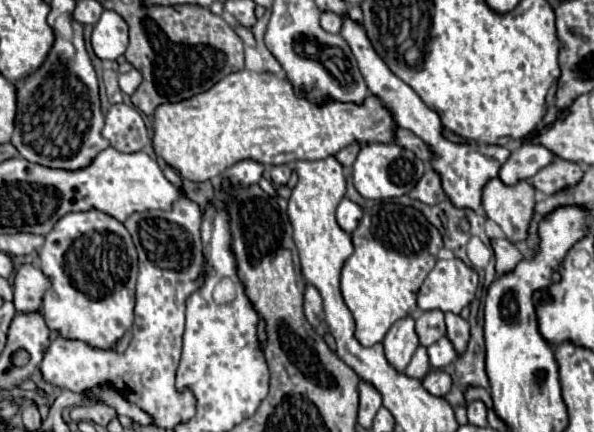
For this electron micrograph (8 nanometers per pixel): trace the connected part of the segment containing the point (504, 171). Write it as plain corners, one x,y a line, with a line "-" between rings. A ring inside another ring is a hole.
521,141
519,147
515,147
509,155
509,159
499,169
499,179
505,185
515,185
523,179
533,179
543,167
547,167
553,161
553,153
543,147
541,143
533,141

